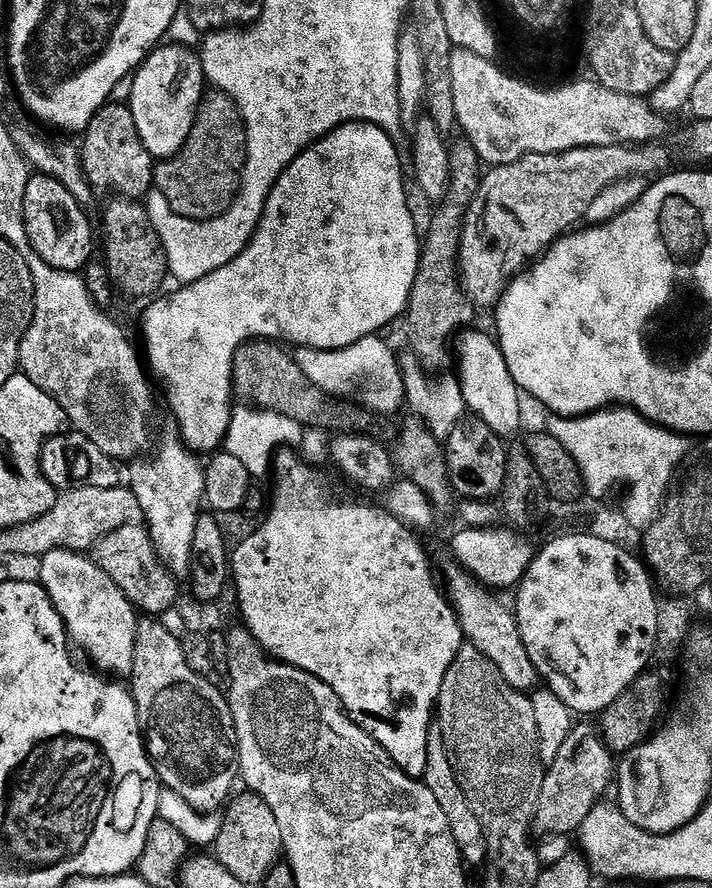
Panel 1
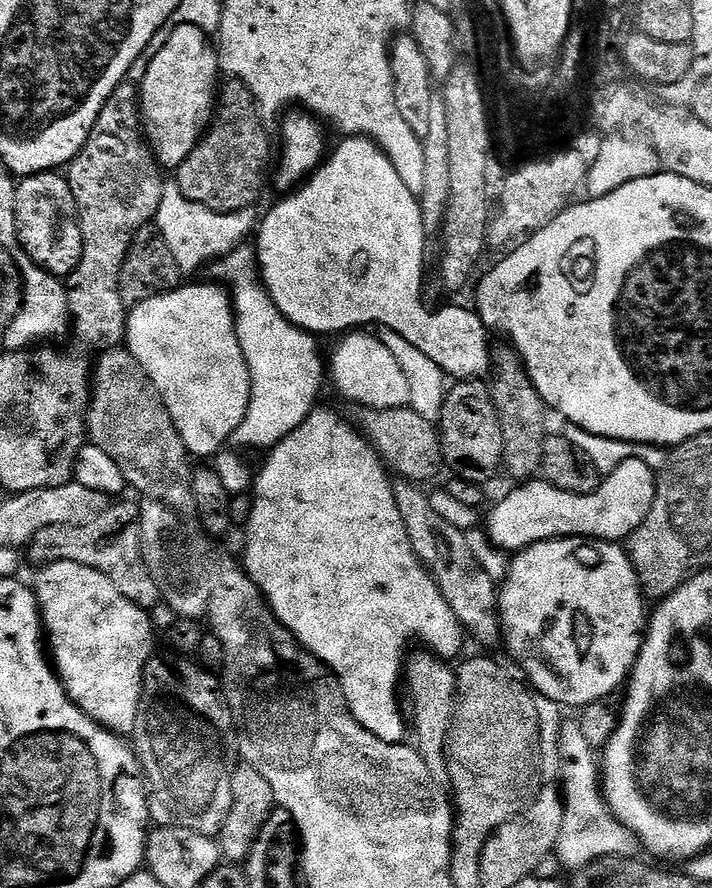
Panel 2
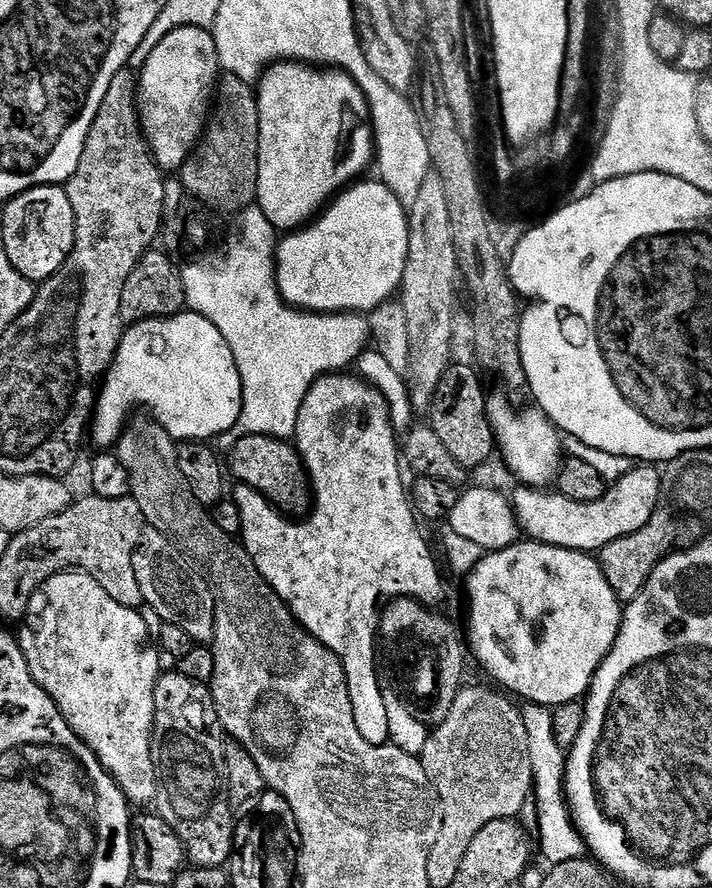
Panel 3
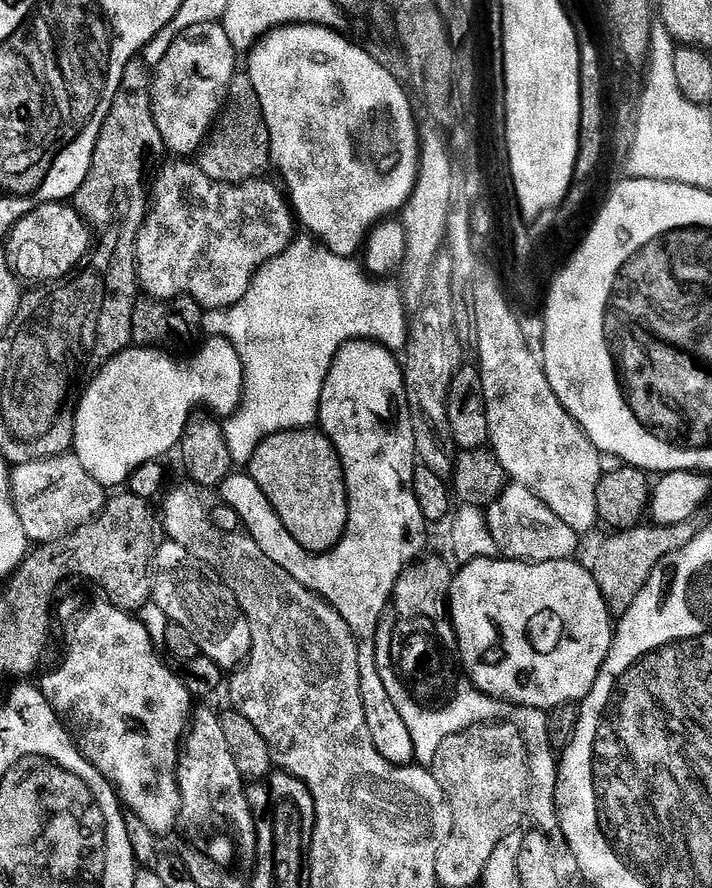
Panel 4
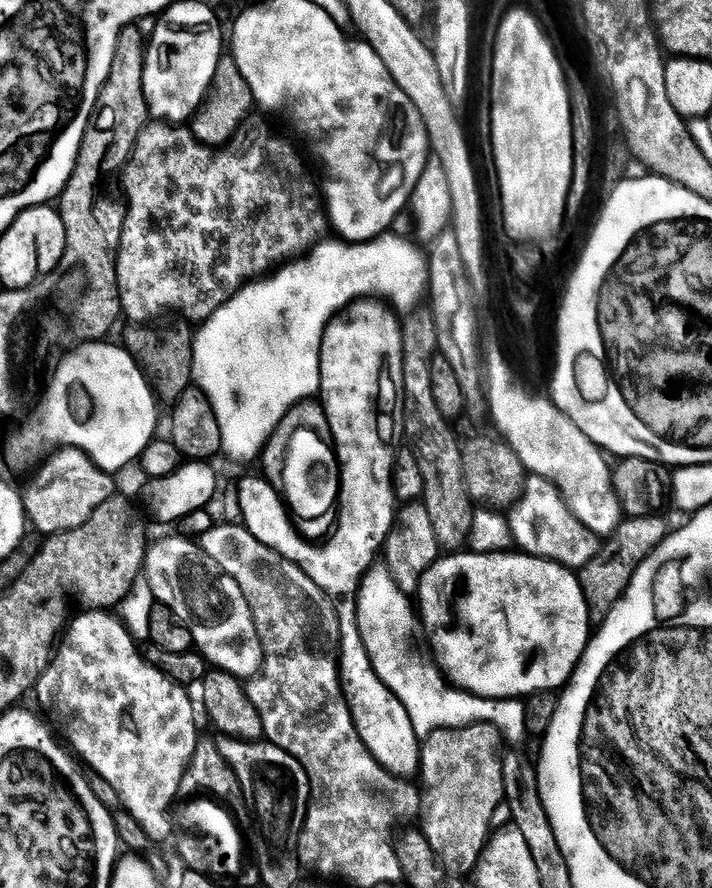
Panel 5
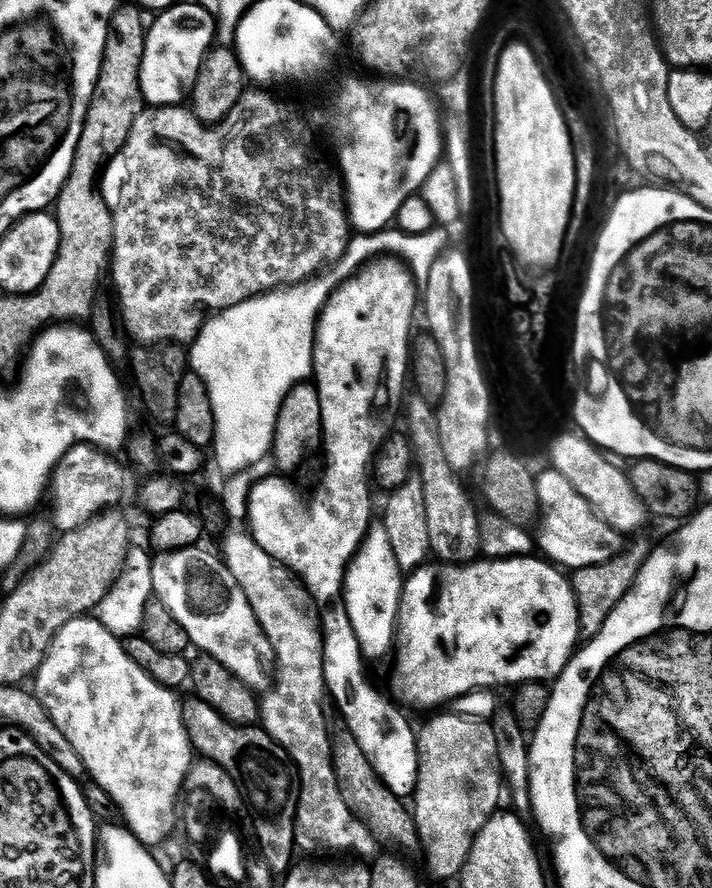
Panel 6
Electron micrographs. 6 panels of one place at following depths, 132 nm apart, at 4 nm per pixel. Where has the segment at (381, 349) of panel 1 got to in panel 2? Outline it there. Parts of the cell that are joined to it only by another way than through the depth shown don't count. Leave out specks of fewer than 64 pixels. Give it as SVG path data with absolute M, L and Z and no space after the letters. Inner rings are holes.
M349 335L332 360L330 358L330 380L348 400L353 400L360 408L377 408L378 410L394 410L409 407L411 402L409 383L399 369L398 361L390 354L375 335Z

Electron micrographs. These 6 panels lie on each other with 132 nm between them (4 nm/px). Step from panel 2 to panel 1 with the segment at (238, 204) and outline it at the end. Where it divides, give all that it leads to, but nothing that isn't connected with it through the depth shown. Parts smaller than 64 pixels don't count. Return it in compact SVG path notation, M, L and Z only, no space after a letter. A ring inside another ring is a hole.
M205 91L204 98L200 101L200 109L196 112L196 121L182 150L168 160L161 160L155 165L155 191L160 192L166 198L166 202L170 202L170 206L182 218L213 220L226 211L240 193L240 179L244 173L247 157L248 139L238 106L225 92Z

